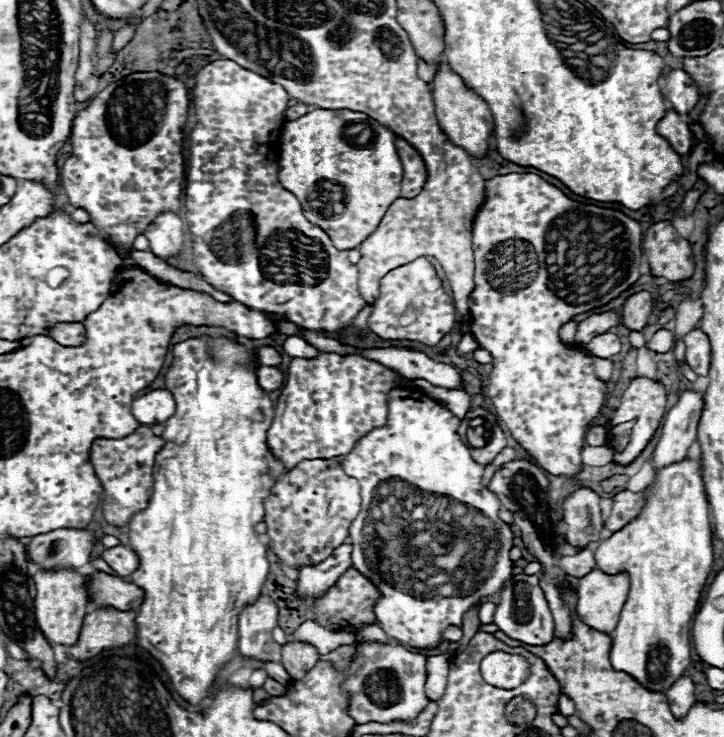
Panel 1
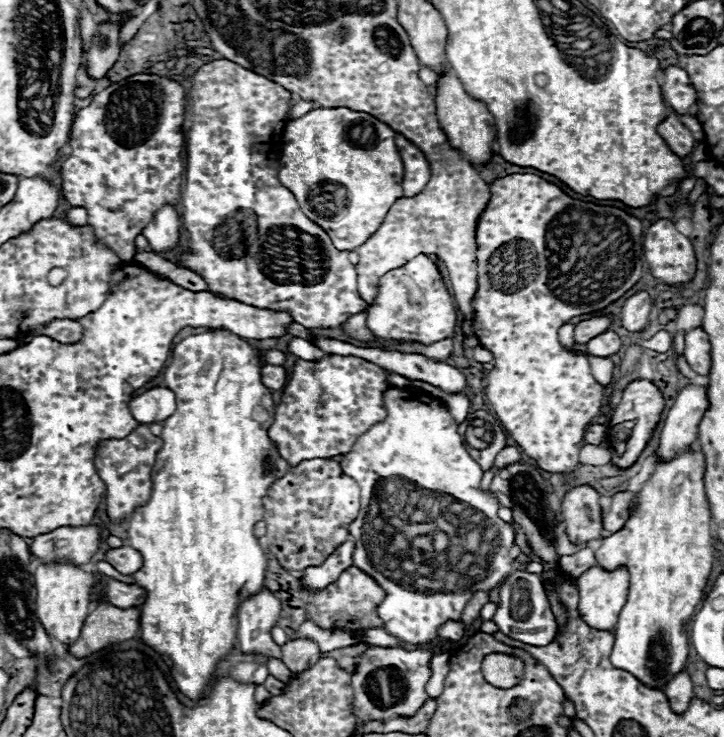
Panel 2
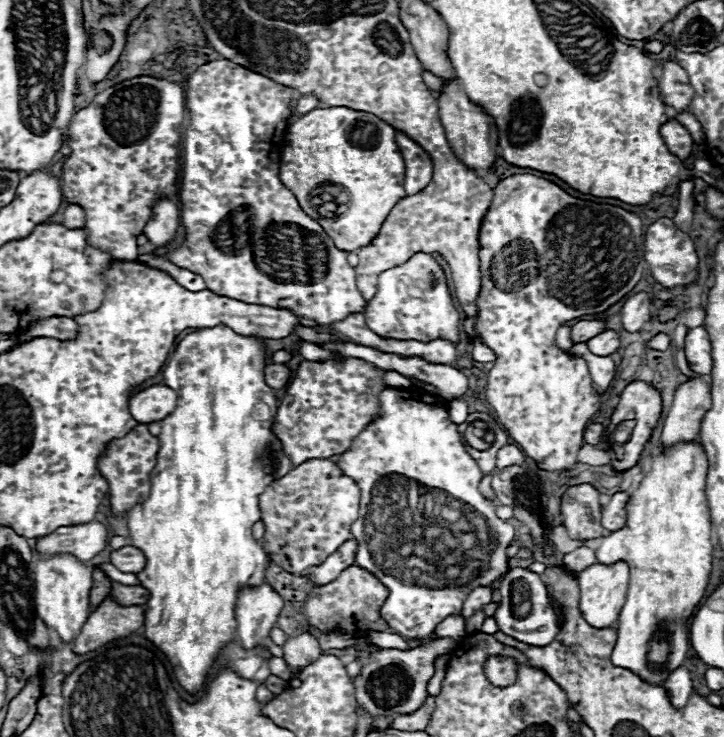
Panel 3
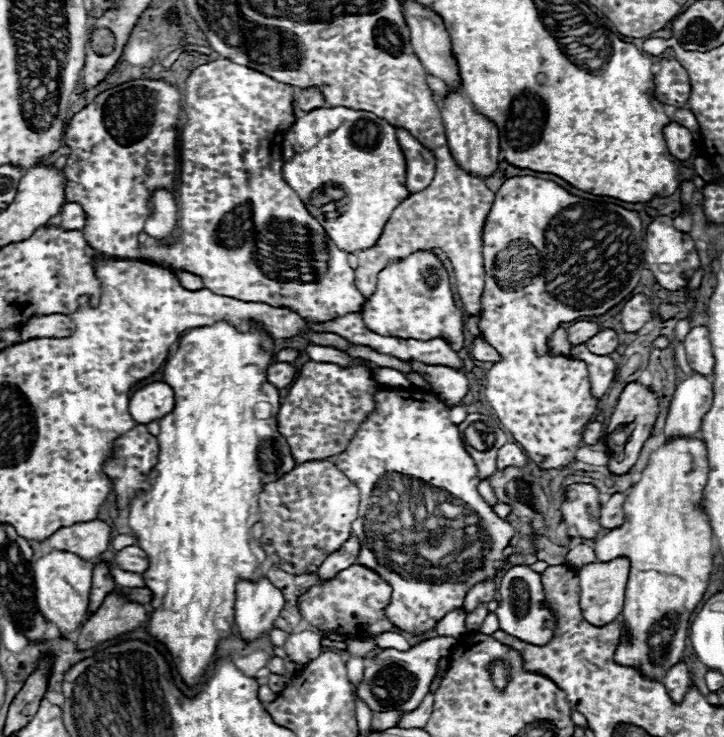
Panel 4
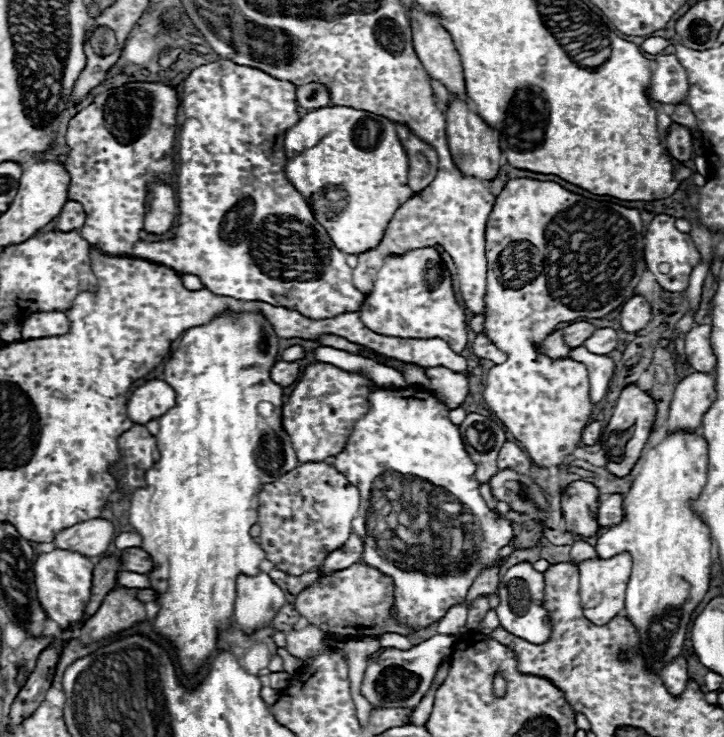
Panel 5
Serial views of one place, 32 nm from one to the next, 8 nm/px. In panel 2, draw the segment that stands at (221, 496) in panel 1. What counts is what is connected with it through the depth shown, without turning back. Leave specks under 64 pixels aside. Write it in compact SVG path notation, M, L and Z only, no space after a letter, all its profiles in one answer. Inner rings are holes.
M218 330L218 332L204 332L204 334L194 334L188 336L186 340L182 340L180 344L176 344L172 348L172 360L164 372L164 382L166 388L170 388L176 396L176 412L166 418L162 422L162 448L156 454L156 464L152 468L152 494L150 500L146 502L144 508L138 508L132 512L132 516L128 518L128 544L132 548L136 548L142 554L142 568L140 572L134 572L132 578L136 584L140 584L140 588L146 590L146 602L142 604L142 612L140 612L140 630L142 630L142 642L152 648L168 666L170 676L174 678L176 688L190 698L192 702L198 702L204 698L206 688L210 686L218 664L230 654L230 650L236 644L236 610L240 606L240 600L244 600L244 596L252 596L252 592L260 592L260 588L264 586L264 578L268 572L268 558L264 548L260 546L258 538L254 536L254 524L262 520L264 508L262 508L262 496L266 496L268 488L282 478L290 466L286 464L286 460L282 460L274 448L274 444L268 438L268 428L270 422L256 422L252 420L252 412L256 406L264 404L270 410L274 410L274 402L270 396L270 390L262 386L260 382L260 368L262 368L262 360L260 360L260 352L258 348L246 344L240 336L228 332L228 330Z

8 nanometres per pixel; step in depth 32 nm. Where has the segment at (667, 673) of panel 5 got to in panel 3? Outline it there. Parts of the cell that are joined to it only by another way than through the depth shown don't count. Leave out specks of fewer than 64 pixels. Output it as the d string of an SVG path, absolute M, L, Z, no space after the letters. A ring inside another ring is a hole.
M680 666L678 670L674 670L670 678L664 682L664 688L668 692L670 704L674 708L684 708L692 694L692 680L690 680L690 672L686 670L686 666Z

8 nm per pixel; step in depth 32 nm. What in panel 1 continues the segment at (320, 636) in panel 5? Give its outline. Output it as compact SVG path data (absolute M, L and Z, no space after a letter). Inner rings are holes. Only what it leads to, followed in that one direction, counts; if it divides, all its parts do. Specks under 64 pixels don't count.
M290 642L282 646L282 666L288 672L290 680L300 680L300 676L304 676L304 672L308 672L308 668L314 668L318 662L318 652L314 646L310 644L302 644L302 642Z

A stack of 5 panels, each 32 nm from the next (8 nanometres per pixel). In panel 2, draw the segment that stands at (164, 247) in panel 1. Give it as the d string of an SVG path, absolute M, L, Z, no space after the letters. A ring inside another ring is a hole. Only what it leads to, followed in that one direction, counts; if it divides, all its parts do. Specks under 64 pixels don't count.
M164 206L162 210L156 212L154 220L144 228L144 236L150 242L152 252L160 256L168 256L180 246L180 230L182 230L182 220L174 212L174 208Z

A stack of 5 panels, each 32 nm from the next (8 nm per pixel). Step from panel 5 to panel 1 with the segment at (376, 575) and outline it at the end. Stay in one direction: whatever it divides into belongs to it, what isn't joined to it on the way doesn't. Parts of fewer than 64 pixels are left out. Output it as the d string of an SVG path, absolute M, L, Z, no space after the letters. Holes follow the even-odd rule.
M348 568L348 572L344 572L344 576L340 576L340 580L328 590L328 594L312 604L312 612L314 612L316 622L320 626L340 624L348 630L354 630L362 624L374 624L376 622L374 604L378 598L380 598L380 592L376 590L376 586L368 578L364 578L358 570Z

